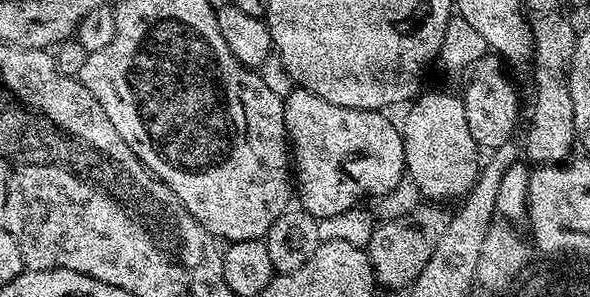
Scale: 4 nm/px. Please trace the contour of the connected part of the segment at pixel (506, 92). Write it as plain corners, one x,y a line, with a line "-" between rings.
485,54
467,69
468,81
464,84
462,99
466,110
466,123
477,148
493,150
513,139
516,122
520,118
520,100
516,97
516,88
508,77
509,69
505,61
495,54

